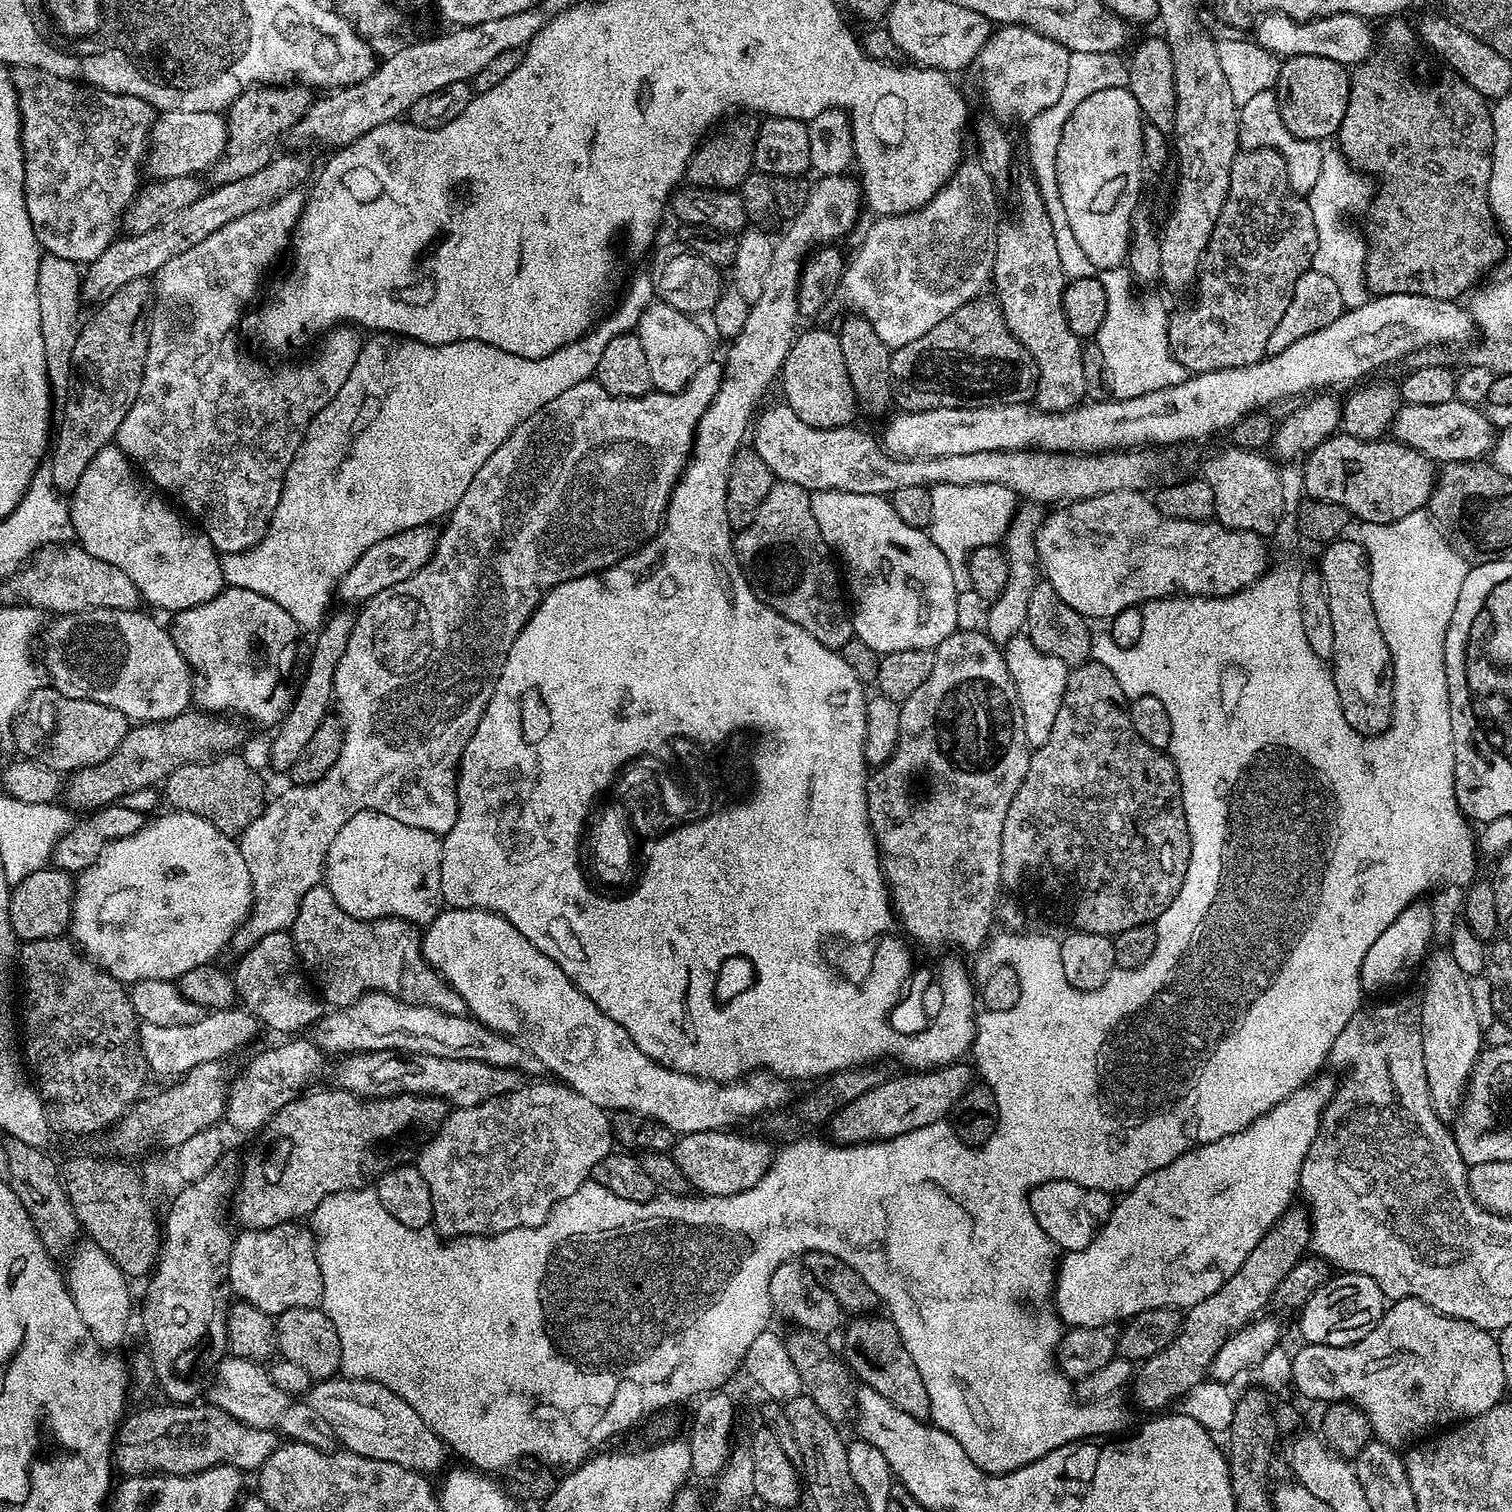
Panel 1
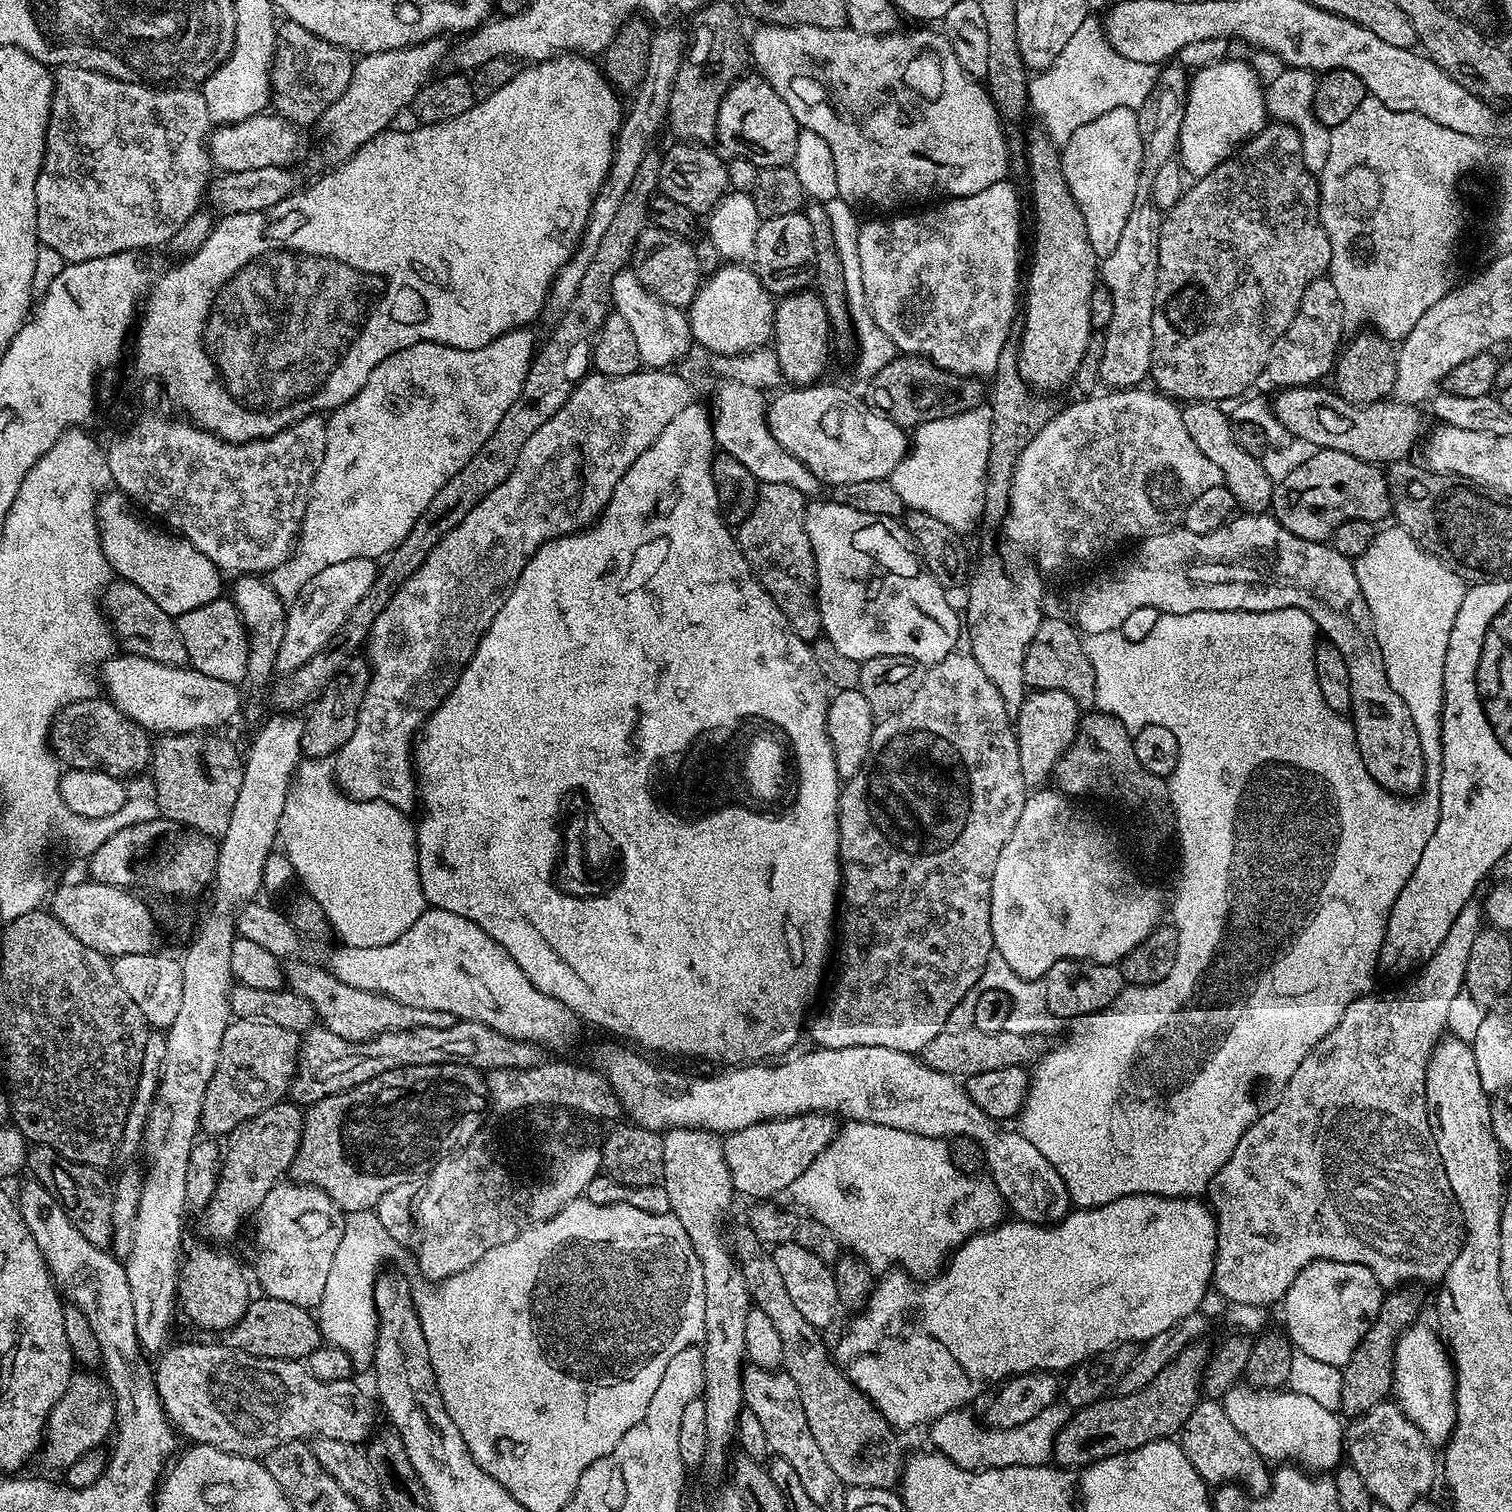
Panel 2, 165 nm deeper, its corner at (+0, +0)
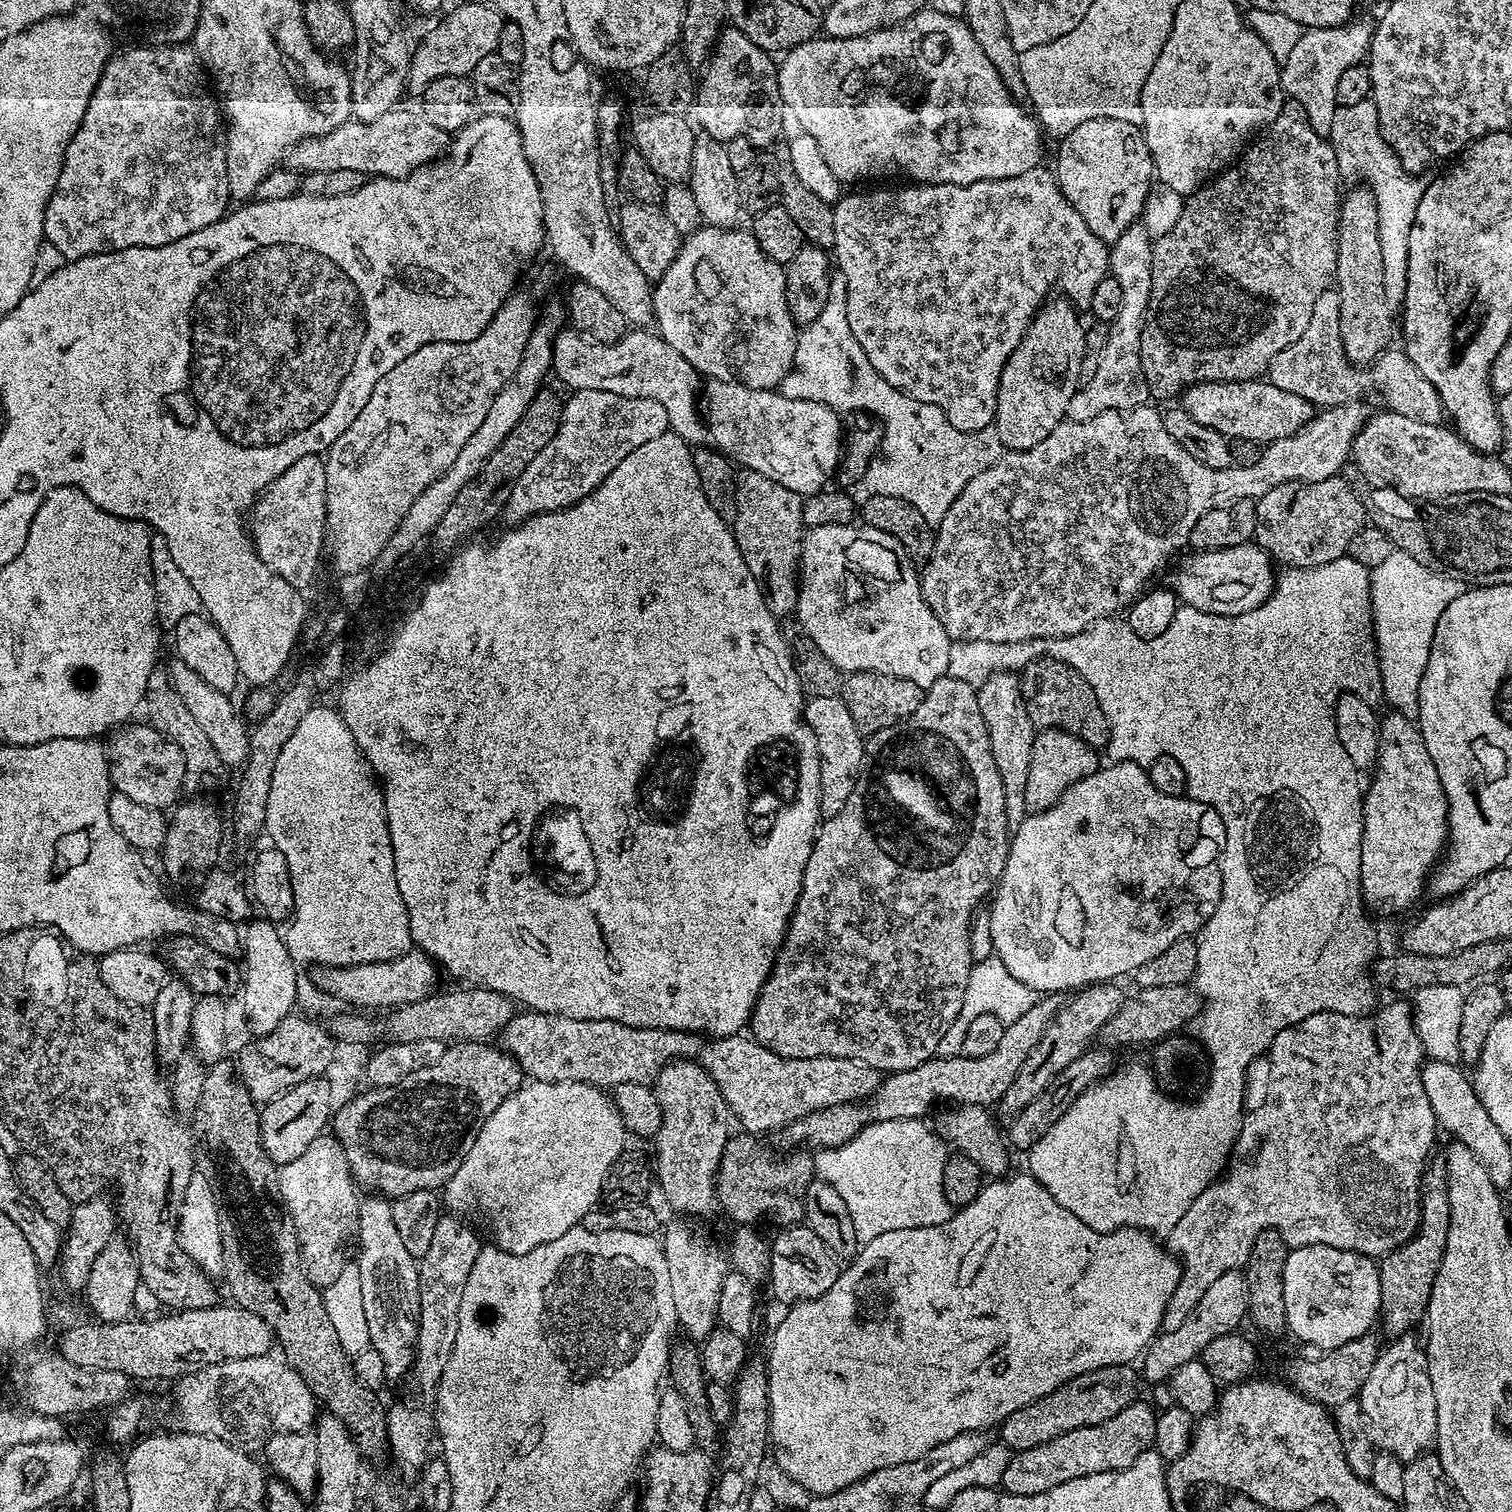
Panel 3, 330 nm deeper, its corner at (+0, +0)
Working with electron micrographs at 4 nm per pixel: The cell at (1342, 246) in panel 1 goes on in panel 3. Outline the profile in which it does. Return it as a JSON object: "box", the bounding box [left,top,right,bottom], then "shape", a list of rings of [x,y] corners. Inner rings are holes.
{"box":[1326,98,1424,258],"shape":[[[1369,98],[1354,106],[1337,107],[1326,139],[1334,150],[1334,158],[1338,158],[1341,177],[1360,175],[1364,179],[1361,181],[1374,194],[1378,208],[1378,238],[1382,242],[1382,250],[1388,250],[1390,242],[1398,242],[1400,258],[1408,258],[1410,226],[1424,193],[1424,184],[1416,181],[1419,179],[1415,175],[1405,172],[1386,138],[1382,138],[1376,103]]]}

